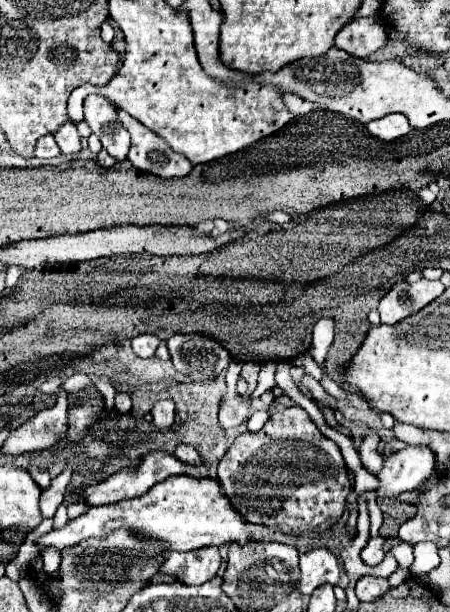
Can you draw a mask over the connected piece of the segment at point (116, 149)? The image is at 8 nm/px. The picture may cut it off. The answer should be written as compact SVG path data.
M89 95L83 103L85 123L99 137L103 149L113 157L125 159L129 151L129 133L117 119L117 109L101 95Z

